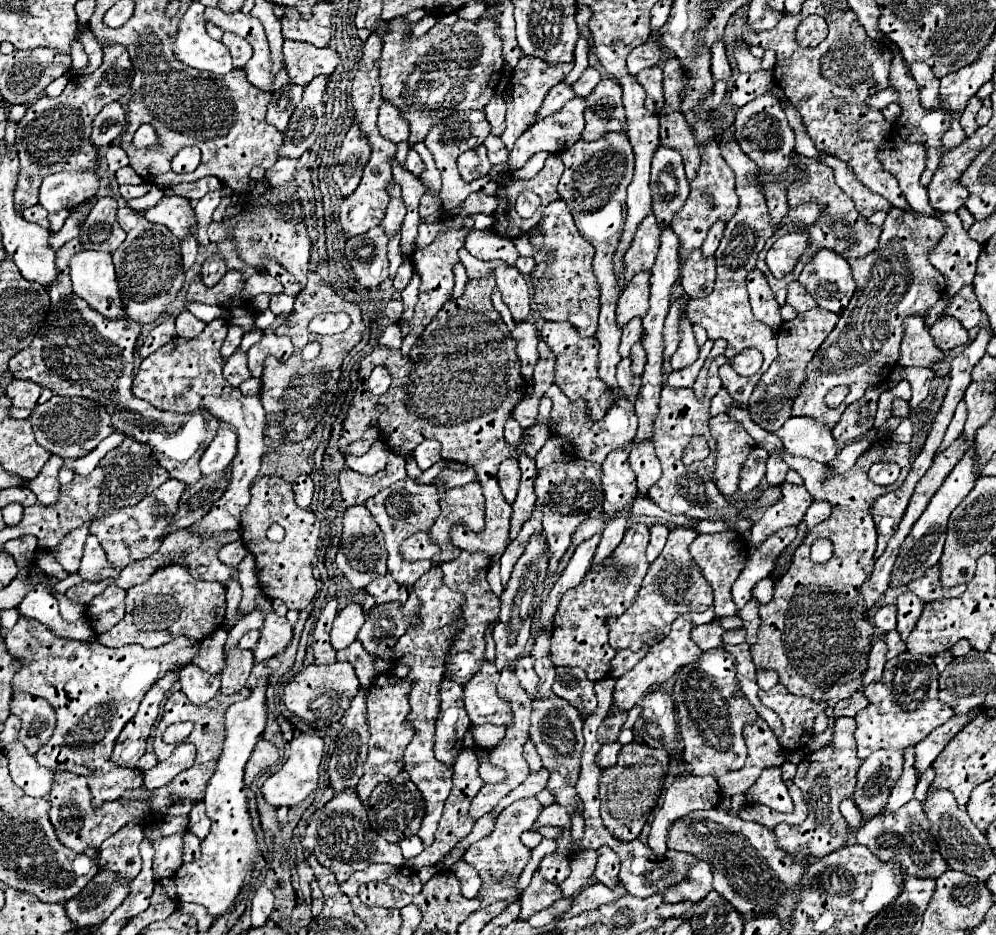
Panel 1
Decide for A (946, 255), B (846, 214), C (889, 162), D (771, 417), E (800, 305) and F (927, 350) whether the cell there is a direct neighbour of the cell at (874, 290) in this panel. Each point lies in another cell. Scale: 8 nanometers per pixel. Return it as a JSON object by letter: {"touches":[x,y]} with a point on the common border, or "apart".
{"A":{"touches":[933,249]},"B":{"touches":[873,250]},"C":{"touches":[923,214]},"D":{"touches":[809,362]},"E":"apart","F":{"touches":[902,332]}}

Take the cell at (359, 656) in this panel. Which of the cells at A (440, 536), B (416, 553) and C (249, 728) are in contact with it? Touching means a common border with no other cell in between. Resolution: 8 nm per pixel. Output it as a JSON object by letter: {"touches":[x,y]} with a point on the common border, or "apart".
{"A":"apart","B":"apart","C":"apart"}

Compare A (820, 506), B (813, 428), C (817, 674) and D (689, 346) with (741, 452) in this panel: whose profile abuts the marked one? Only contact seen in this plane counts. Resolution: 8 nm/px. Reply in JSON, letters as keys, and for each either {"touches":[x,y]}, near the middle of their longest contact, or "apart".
{"A":"apart","B":"apart","C":{"touches":[742,426]},"D":"apart"}

